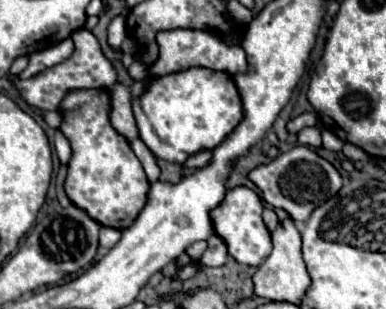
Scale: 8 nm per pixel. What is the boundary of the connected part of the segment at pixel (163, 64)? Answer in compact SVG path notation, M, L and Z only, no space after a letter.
M194 29L158 31L156 43L158 43L158 59L150 67L152 77L184 71L190 67L208 67L208 69L216 69L216 71L226 71L228 75L236 75L238 71L242 73L248 69L244 49L236 47L236 45L234 47L226 45L220 39L220 35L216 35L214 31L206 31L206 29L200 29L200 31L194 31Z

